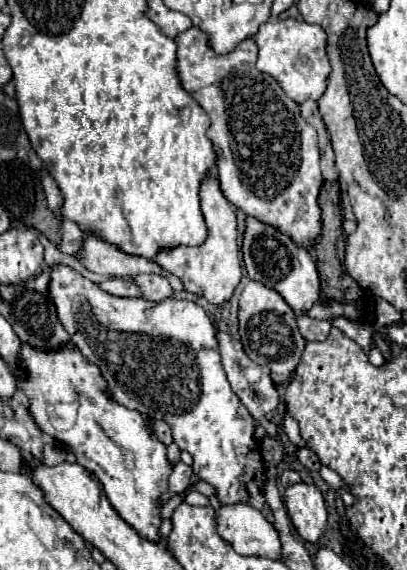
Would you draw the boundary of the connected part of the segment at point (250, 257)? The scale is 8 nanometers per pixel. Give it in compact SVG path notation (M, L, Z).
M247 217L243 261L249 277L267 285L269 289L275 289L297 315L309 311L319 301L319 275L311 253L307 249L299 249L287 235L271 229L271 225L263 225L259 219L253 217Z

